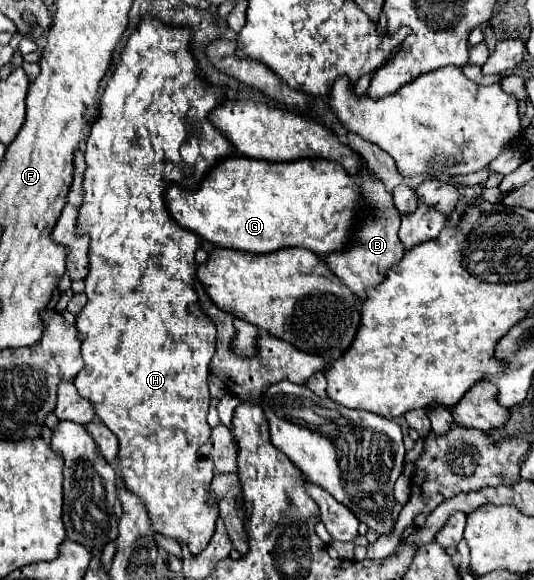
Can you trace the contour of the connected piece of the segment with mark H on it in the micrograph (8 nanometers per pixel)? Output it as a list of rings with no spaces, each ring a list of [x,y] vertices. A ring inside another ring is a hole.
[[[144,17],[138,27],[134,29],[134,33],[130,35],[122,55],[120,55],[120,63],[116,67],[116,71],[110,75],[106,87],[104,87],[104,95],[100,99],[100,117],[96,119],[96,123],[92,125],[92,133],[88,137],[86,143],[86,173],[84,173],[84,199],[80,205],[80,217],[78,217],[78,233],[80,235],[90,235],[90,271],[86,281],[86,293],[88,293],[88,303],[86,307],[76,315],[76,329],[84,335],[82,341],[82,357],[84,357],[84,369],[74,377],[74,385],[78,389],[78,393],[88,399],[94,405],[94,413],[98,415],[98,419],[116,435],[118,439],[118,463],[120,463],[120,477],[124,481],[124,487],[134,493],[136,497],[140,497],[140,501],[144,503],[144,507],[148,509],[148,517],[152,521],[152,527],[156,533],[176,539],[180,545],[186,545],[190,549],[192,555],[198,555],[212,539],[214,535],[214,523],[218,519],[216,513],[216,505],[208,505],[206,503],[206,495],[210,491],[210,481],[214,477],[214,465],[212,459],[200,453],[200,447],[204,443],[208,443],[210,439],[210,431],[212,427],[206,421],[208,415],[208,403],[210,403],[210,393],[208,393],[208,365],[210,359],[216,351],[216,327],[212,325],[212,321],[200,311],[198,307],[198,295],[192,287],[192,279],[196,273],[196,261],[194,261],[194,253],[200,247],[200,236],[194,235],[194,232],[188,231],[176,224],[176,221],[166,213],[164,209],[164,191],[166,191],[166,183],[170,181],[180,181],[186,187],[196,187],[200,183],[200,179],[208,173],[208,169],[212,165],[216,165],[216,161],[220,161],[222,157],[226,157],[228,153],[234,153],[232,145],[226,141],[226,137],[208,123],[208,113],[226,97],[222,89],[218,87],[206,87],[206,81],[200,79],[198,75],[198,67],[194,57],[190,55],[190,31],[188,29],[172,29],[166,25],[160,25],[160,21]],[[192,137],[198,139],[200,143],[200,155],[196,159],[196,163],[190,167],[182,161],[180,157],[180,147],[184,143],[188,143]]]

